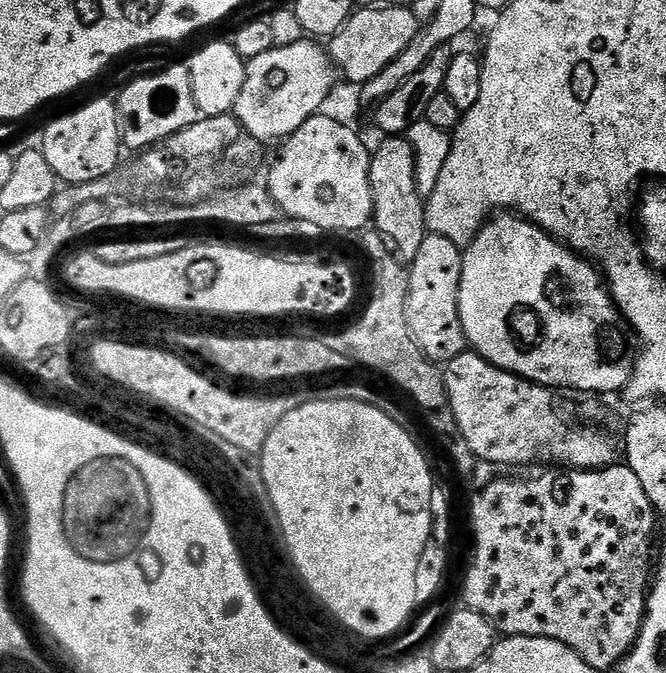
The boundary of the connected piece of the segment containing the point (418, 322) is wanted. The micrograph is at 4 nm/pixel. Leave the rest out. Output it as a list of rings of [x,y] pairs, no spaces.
[[[435,234],[425,235],[418,254],[408,268],[408,293],[404,299],[404,313],[408,333],[421,354],[441,366],[458,358],[469,347],[460,321],[460,283],[464,253],[461,245]]]

